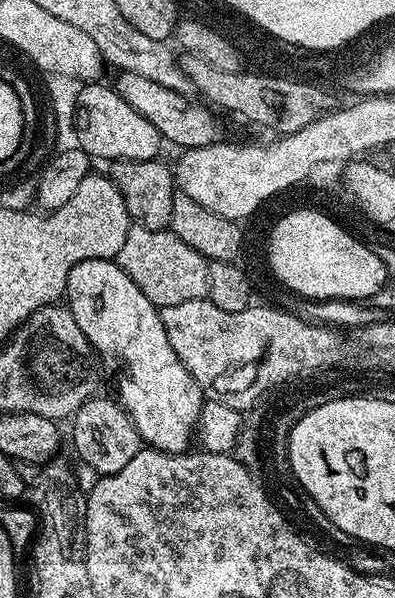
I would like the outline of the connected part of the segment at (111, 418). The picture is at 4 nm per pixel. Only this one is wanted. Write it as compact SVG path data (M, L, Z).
M97 395L95 398L91 400L87 400L81 408L77 412L73 412L70 417L70 425L72 424L72 444L76 447L76 452L80 455L78 458L80 464L85 464L86 466L90 466L96 471L97 477L109 476L110 474L118 474L118 470L123 470L125 466L130 463L130 458L134 458L134 454L138 454L142 450L142 441L140 435L138 434L138 430L134 426L134 422L130 419L130 417L126 414L126 410L119 404L115 399L107 400L106 397Z

